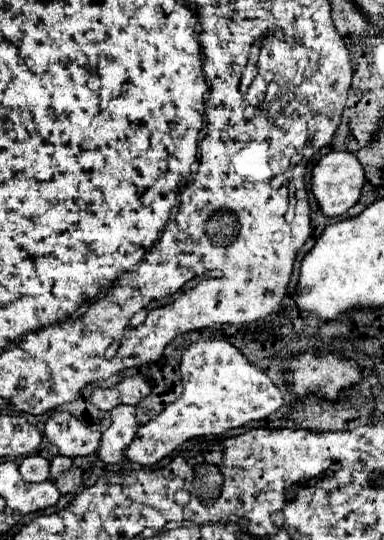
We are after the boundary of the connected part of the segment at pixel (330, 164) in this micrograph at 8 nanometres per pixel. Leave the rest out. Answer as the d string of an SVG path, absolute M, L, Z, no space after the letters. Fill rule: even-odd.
M328 152L320 158L320 162L312 170L312 192L318 200L318 206L324 216L340 216L346 210L350 210L362 192L364 186L364 168L358 162L358 158L350 152Z

